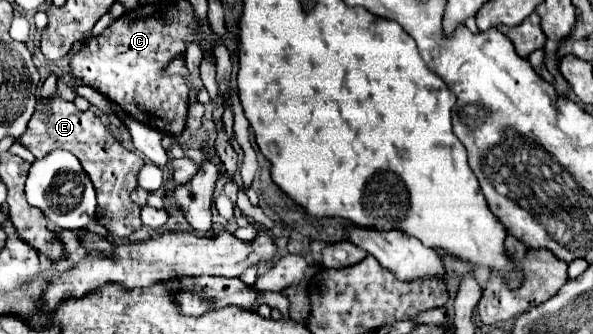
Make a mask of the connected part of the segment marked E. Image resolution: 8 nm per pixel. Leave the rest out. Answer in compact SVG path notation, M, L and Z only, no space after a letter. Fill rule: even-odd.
M52 98L48 106L38 102L36 112L28 124L28 130L20 138L20 142L36 156L42 158L50 150L64 148L72 152L80 162L86 174L90 176L96 198L98 198L98 208L96 208L96 220L104 224L112 236L130 236L136 232L142 222L140 222L140 206L130 200L130 192L138 186L136 176L138 170L144 166L144 158L136 156L134 152L126 150L100 122L100 118L86 110L80 112L72 102L66 102L62 98Z

